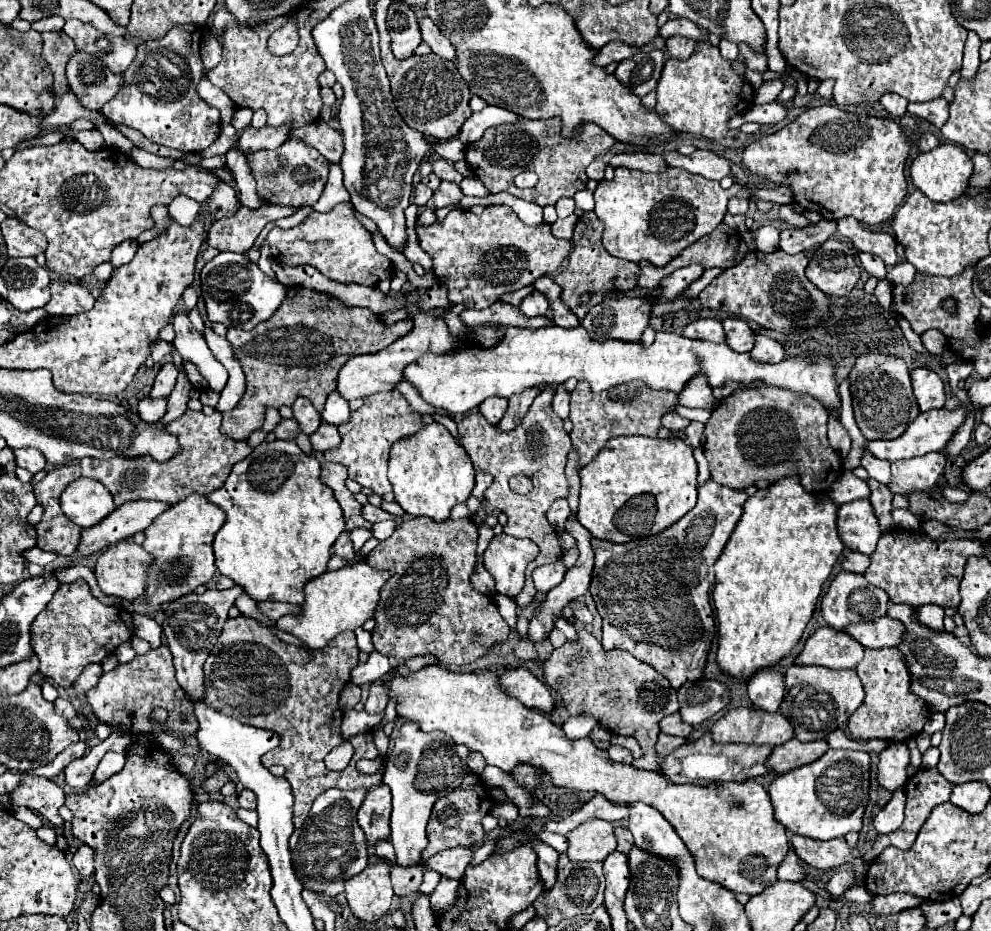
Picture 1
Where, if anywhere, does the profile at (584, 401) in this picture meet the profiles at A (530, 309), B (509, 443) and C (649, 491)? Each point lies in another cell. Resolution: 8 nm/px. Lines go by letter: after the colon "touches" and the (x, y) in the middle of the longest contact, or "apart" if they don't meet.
A: apart
B: touches (570, 439)
C: touches (617, 436)

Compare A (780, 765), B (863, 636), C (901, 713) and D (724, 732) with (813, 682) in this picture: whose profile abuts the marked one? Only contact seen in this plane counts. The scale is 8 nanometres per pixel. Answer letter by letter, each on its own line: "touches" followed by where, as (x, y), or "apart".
A: touches (810, 740)
B: apart
C: touches (863, 697)
D: touches (789, 722)

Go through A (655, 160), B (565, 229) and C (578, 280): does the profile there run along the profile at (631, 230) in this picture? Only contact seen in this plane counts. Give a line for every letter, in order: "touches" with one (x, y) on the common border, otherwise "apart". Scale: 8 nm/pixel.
A: touches (639, 170)
B: apart
C: touches (603, 245)

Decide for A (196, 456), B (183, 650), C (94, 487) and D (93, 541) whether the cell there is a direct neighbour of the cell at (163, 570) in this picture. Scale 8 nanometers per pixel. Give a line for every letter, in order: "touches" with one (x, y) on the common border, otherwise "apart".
A: touches (187, 496)
B: touches (178, 598)
C: apart
D: touches (157, 516)

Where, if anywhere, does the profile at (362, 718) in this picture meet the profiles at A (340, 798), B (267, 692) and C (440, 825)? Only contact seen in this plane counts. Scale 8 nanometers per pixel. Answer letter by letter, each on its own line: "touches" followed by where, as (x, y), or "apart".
A: apart
B: touches (340, 726)
C: apart

